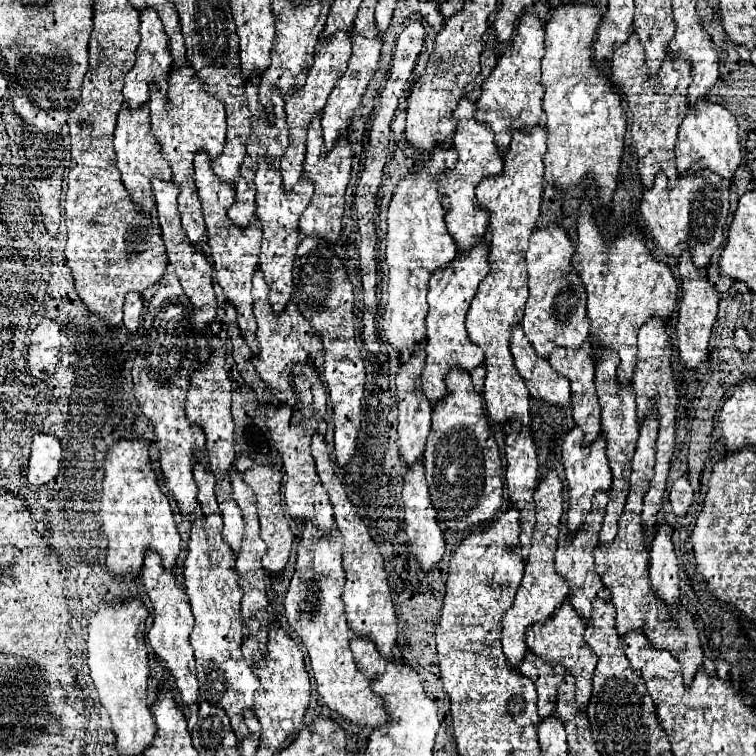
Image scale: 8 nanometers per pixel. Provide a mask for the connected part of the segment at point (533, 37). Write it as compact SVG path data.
M524 13L516 33L512 35L510 47L498 59L490 77L482 85L478 99L476 119L488 123L496 133L496 143L502 153L508 149L514 129L530 129L538 125L542 117L542 83L540 83L540 61L544 57L544 23L534 13Z

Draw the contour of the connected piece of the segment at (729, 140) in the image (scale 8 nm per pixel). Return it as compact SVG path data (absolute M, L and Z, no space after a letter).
M708 99L696 101L690 105L688 115L684 117L678 129L678 143L676 143L676 165L678 171L700 169L708 167L716 171L722 179L732 179L734 171L740 165L740 143L738 143L738 123L736 117L718 103Z

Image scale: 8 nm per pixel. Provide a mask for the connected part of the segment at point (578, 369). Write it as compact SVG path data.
M588 347L554 349L554 353L550 353L550 357L548 357L548 363L552 365L552 369L556 373L570 379L570 385L572 385L572 417L574 417L576 425L582 427L584 433L586 433L584 445L590 445L600 435L600 405L598 405L598 397L596 397L596 389L594 389L594 357L590 357L590 349Z

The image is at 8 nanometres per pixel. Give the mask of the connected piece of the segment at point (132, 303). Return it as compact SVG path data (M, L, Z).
M128 293L126 295L123 305L123 324L128 327L128 331L134 333L138 329L143 308L143 299L138 293Z

